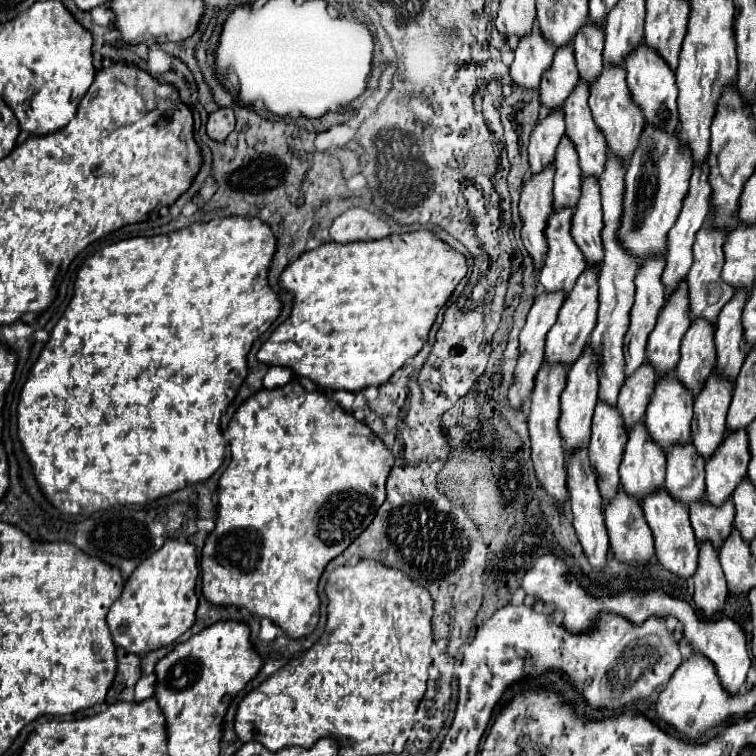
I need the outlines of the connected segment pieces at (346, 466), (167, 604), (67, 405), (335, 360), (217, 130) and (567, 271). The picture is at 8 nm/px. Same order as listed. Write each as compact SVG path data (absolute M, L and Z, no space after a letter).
M296 380L274 388L274 390L260 390L254 396L250 396L232 416L228 430L226 430L226 438L230 438L230 454L232 460L226 468L226 472L220 476L218 482L218 518L216 518L216 526L214 530L208 534L202 554L200 554L200 570L202 570L202 594L210 604L216 606L236 606L236 608L246 608L252 616L260 616L260 618L268 618L272 620L276 626L280 626L290 638L302 638L308 636L310 632L314 632L318 618L320 618L320 600L316 594L318 588L318 580L320 574L324 570L324 566L336 558L338 554L342 554L352 540L356 540L360 536L362 530L368 528L368 524L372 522L378 506L382 506L384 498L386 498L386 490L384 490L384 482L386 476L394 464L394 456L392 452L382 444L380 438L376 438L370 428L356 420L352 414L344 412L338 404L334 404L334 400L328 400L324 396L324 392L314 390L308 392L304 390Z
M168 540L164 546L148 556L126 580L120 598L112 604L106 620L114 644L130 654L146 654L156 648L172 644L194 624L198 598L194 594L198 578L196 548L188 542Z
M230 216L204 224L192 224L164 236L122 240L102 248L82 264L74 282L74 296L34 362L18 404L18 440L44 498L54 508L64 514L94 514L112 506L150 504L162 496L182 490L188 484L208 480L222 466L226 442L220 432L220 418L246 376L246 354L252 342L268 330L282 308L278 296L268 286L268 266L274 250L276 240L268 224L262 224L258 218Z
M416 230L416 232L404 232L404 234L390 234L382 240L370 240L370 242L350 242L350 244L336 244L336 242L326 242L310 252L304 252L302 256L298 256L292 264L288 264L284 268L284 272L280 274L280 288L290 292L294 302L292 302L292 314L286 318L286 324L280 324L270 338L262 344L262 348L258 350L258 360L270 366L284 366L290 368L294 372L294 376L306 376L312 382L316 382L318 388L322 390L348 390L352 394L362 392L368 386L380 386L384 384L408 358L416 356L420 352L420 348L424 346L430 326L436 320L438 310L446 304L446 300L450 298L450 294L454 292L454 288L458 286L458 282L466 276L466 258L458 252L454 252L448 244L440 242L434 238L432 232L428 230Z
M220 108L216 110L214 114L210 114L208 118L208 124L206 124L206 134L216 140L216 142L222 142L228 138L228 134L234 130L234 112L230 108Z
M568 208L552 212L550 224L546 226L548 254L538 276L538 282L546 292L564 292L566 296L586 268L586 264L582 264L582 252L578 252L578 246L570 236L570 220L572 210Z

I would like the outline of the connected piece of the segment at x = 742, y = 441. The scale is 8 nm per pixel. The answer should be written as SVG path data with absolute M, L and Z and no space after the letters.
M746 432L726 436L714 458L706 462L706 500L712 506L722 506L730 500L736 486L746 478L748 462L750 450Z

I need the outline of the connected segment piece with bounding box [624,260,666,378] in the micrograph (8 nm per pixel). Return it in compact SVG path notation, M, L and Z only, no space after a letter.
M646 260L648 264L642 264L640 270L638 270L638 276L636 276L636 302L632 306L632 312L630 312L630 328L626 332L626 370L624 370L624 376L632 376L642 364L644 364L644 350L646 350L646 340L648 340L648 334L654 330L654 324L656 324L656 318L662 310L662 306L666 304L666 298L664 298L664 288L662 288L662 282L660 282L660 274L662 274L662 268L664 268L664 260Z

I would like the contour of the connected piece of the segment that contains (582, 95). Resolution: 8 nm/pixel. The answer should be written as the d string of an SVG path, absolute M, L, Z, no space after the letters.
M582 80L574 90L574 96L566 100L564 116L568 114L566 136L572 140L578 158L582 178L598 178L604 172L606 164L606 144L602 136L598 136L598 128L594 128L594 120L588 108L588 92L582 88Z

